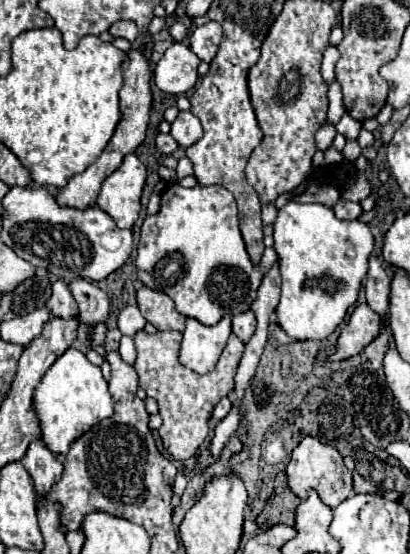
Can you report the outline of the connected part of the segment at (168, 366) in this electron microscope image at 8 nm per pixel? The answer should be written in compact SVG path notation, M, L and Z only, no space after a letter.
M138 331L134 335L134 345L138 351L134 369L138 373L140 387L148 393L148 397L154 397L160 407L160 415L164 419L162 427L158 429L158 435L162 437L164 447L172 453L174 459L184 461L196 453L196 449L202 445L202 441L208 435L208 419L214 409L214 405L228 395L230 389L234 389L234 375L238 361L244 351L244 343L232 333L228 339L228 345L224 353L220 355L220 361L212 373L198 375L190 369L186 369L178 361L178 349L180 349L182 333L180 331L156 331L154 335L146 331Z

